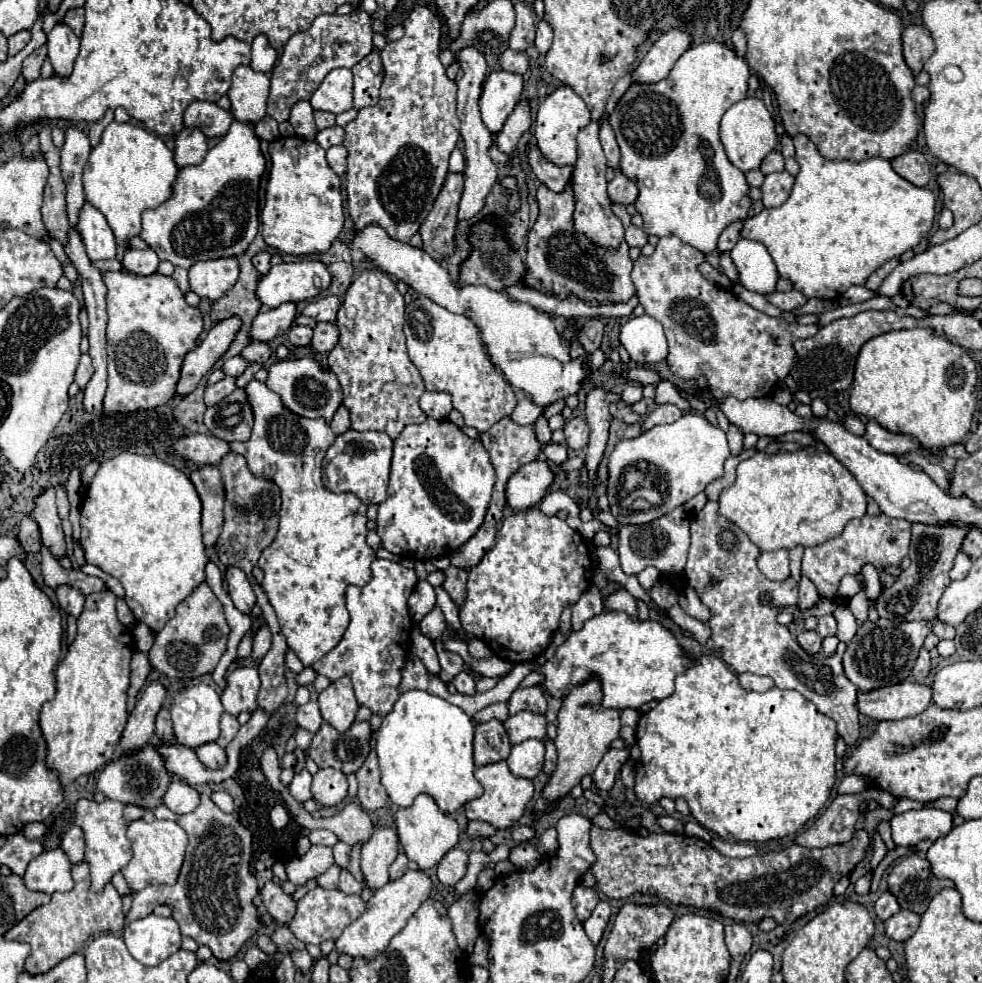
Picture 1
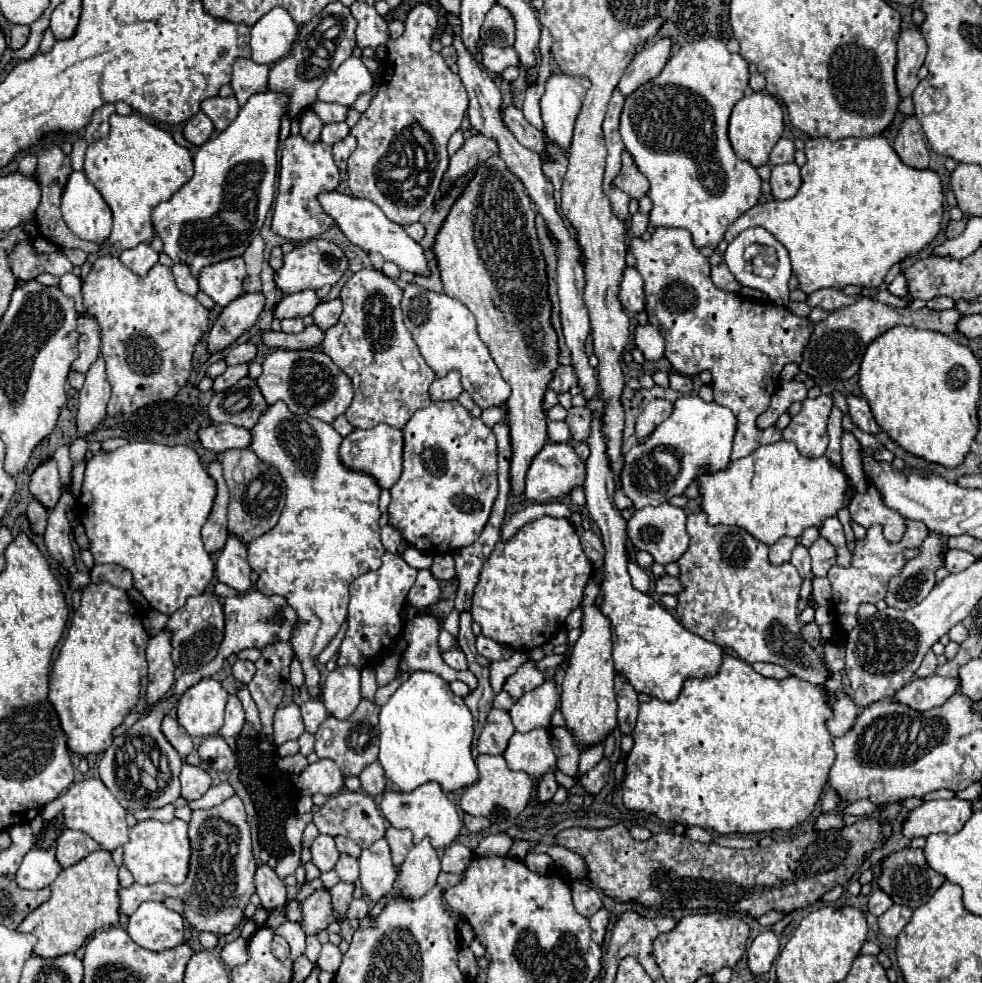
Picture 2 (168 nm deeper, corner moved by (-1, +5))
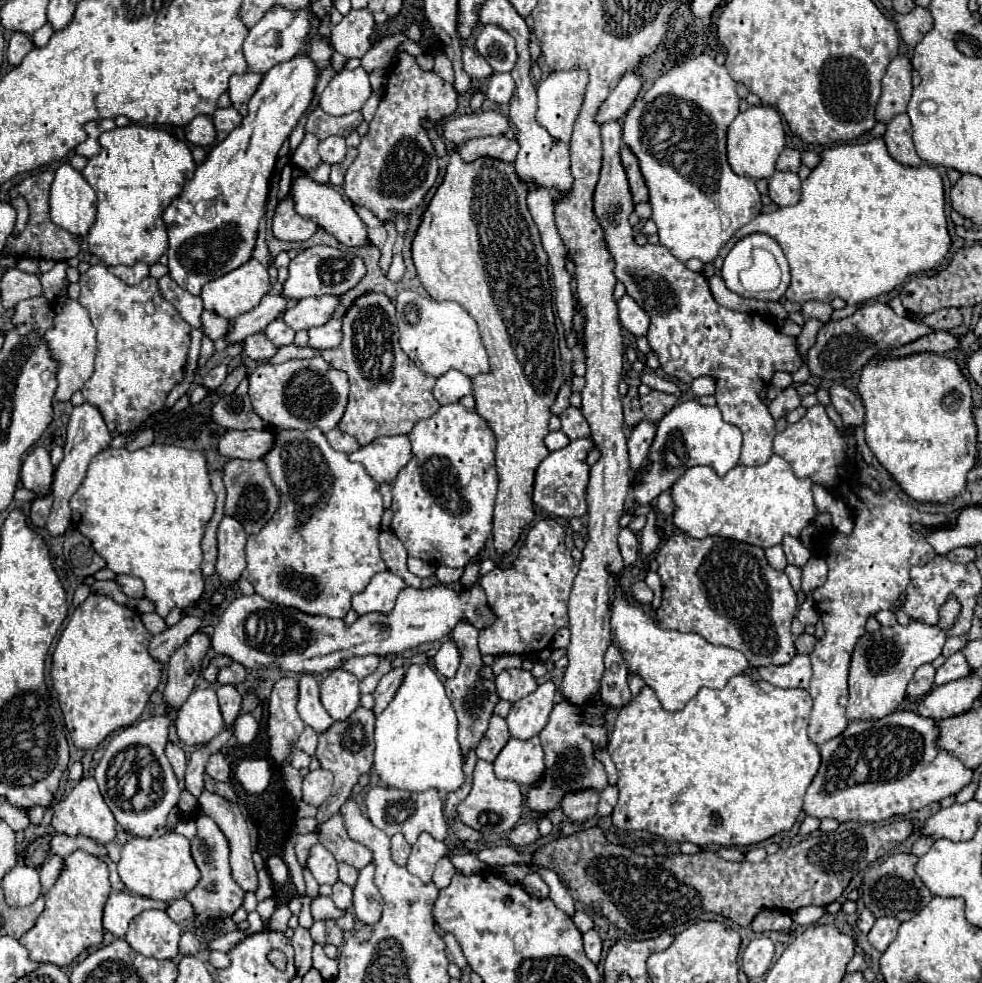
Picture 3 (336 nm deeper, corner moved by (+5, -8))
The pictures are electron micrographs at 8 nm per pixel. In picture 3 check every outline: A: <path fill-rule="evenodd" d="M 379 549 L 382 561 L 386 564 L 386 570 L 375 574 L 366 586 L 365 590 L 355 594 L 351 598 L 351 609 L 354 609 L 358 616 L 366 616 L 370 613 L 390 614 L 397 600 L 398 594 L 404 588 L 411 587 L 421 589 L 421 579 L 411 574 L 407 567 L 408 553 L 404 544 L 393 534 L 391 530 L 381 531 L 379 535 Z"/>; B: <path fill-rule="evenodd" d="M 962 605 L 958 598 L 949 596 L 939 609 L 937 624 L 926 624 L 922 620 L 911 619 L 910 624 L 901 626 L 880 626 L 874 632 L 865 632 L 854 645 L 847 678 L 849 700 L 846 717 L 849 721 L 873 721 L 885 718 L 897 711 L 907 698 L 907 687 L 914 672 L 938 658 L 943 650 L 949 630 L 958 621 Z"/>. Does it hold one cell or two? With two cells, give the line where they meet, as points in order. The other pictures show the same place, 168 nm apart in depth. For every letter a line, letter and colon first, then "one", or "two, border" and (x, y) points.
A: two, border (386, 569), (396, 573), (407, 586)
B: one

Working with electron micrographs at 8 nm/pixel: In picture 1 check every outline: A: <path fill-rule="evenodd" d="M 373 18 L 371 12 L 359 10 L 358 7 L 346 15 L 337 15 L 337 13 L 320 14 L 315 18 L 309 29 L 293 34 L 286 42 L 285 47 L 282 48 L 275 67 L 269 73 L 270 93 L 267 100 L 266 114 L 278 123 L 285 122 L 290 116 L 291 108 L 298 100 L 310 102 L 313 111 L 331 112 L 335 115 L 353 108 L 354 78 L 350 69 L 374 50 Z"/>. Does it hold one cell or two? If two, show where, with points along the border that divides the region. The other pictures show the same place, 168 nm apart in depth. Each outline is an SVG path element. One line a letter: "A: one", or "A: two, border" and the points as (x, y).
A: two, border (349, 69), (347, 67), (333, 69), (312, 92), (308, 101)

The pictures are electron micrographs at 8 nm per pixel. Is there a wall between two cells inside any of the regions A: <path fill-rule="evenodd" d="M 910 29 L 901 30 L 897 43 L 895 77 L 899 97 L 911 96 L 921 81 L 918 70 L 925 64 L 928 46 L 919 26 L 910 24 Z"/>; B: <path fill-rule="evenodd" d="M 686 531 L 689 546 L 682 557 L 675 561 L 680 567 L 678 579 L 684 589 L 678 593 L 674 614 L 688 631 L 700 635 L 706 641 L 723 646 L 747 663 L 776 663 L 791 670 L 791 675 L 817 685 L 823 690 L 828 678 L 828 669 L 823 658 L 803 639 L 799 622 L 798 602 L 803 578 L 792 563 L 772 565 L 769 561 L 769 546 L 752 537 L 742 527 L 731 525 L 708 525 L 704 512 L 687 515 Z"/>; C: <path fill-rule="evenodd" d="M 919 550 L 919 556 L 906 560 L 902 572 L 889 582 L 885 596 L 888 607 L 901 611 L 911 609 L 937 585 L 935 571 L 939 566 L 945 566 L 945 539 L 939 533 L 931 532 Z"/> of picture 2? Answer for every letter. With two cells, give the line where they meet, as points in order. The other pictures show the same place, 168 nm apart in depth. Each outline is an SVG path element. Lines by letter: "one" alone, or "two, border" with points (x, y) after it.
A: one
B: one
C: one

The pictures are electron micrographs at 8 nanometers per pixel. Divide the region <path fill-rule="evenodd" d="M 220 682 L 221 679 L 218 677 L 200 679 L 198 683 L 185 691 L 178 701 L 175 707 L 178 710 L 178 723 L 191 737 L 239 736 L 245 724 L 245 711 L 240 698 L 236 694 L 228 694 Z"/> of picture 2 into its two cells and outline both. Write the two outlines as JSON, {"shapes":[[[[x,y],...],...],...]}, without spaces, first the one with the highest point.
{"shapes":[[[[218,677],[200,679],[175,707],[179,725],[191,737],[217,736],[224,723],[228,693]]],[[[228,694],[224,723],[218,735],[225,738],[238,737],[244,724],[245,711],[240,698],[236,694]]]]}

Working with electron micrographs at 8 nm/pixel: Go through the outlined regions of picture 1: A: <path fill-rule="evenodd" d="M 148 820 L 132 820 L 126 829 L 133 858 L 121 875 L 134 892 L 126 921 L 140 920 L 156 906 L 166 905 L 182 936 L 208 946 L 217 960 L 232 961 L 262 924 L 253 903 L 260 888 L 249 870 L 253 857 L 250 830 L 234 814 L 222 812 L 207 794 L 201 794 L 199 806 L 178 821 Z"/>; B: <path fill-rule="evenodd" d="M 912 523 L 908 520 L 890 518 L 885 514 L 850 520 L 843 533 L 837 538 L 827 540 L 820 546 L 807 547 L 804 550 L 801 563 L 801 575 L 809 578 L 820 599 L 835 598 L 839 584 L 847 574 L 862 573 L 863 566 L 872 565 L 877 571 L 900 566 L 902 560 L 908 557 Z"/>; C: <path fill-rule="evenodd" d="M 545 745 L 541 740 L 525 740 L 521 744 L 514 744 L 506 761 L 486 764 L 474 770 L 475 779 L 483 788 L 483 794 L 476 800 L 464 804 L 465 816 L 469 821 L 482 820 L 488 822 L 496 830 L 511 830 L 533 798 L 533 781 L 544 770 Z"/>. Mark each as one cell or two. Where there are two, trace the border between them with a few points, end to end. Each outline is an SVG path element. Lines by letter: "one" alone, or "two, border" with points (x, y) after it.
A: two, border (177, 821), (187, 836), (178, 876), (171, 884), (147, 885), (134, 893)
B: one
C: two, border (506, 760), (508, 768), (515, 775), (527, 777), (531, 780)

